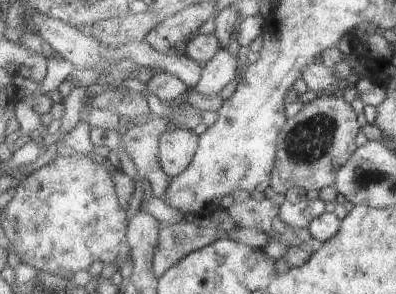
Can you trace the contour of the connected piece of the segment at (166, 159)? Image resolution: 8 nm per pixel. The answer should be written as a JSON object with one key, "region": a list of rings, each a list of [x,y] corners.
{"region":[[[180,124],[175,131],[167,132],[163,135],[162,143],[160,144],[160,161],[169,176],[172,176],[172,178],[178,177],[191,166],[199,150],[201,139],[202,136],[198,136],[192,131],[188,124]]]}

